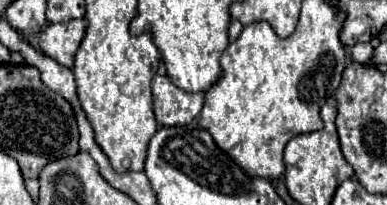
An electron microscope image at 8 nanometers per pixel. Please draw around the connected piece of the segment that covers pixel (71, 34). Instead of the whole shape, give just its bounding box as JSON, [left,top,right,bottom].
[39,19,85,67]

